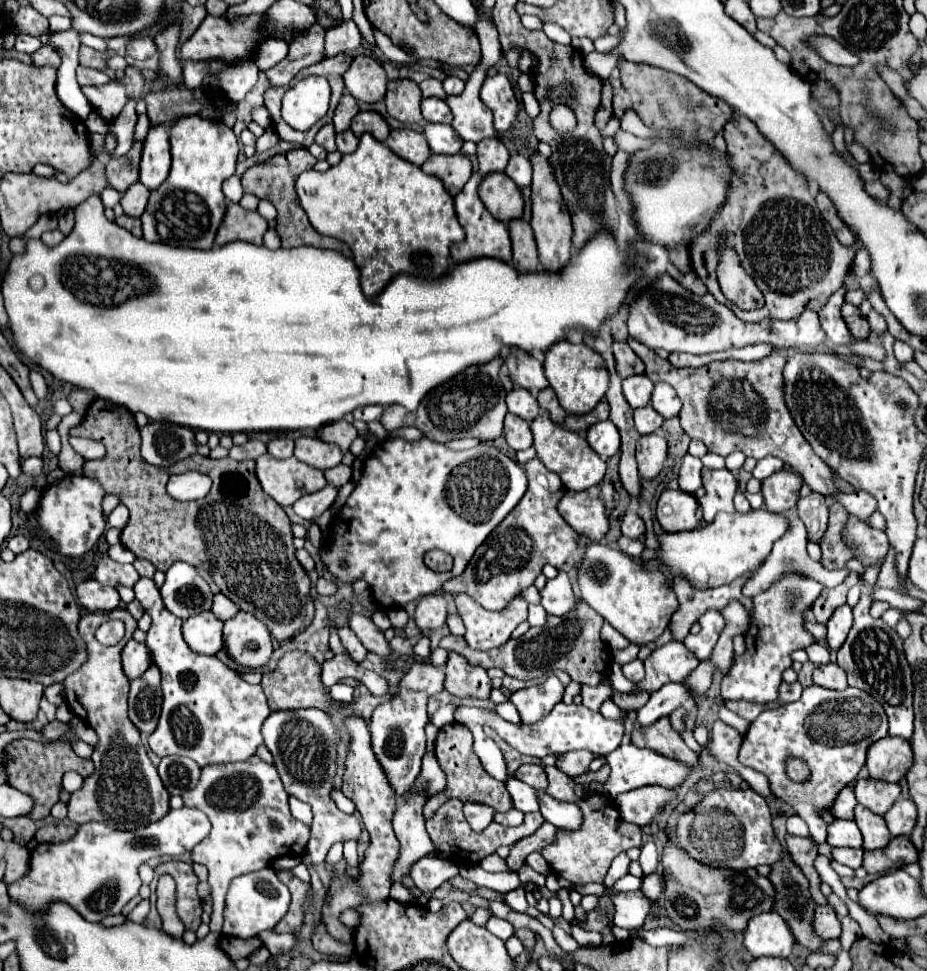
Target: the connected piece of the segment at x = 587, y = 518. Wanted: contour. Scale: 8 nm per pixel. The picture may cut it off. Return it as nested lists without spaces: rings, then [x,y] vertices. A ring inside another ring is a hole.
[[[566,492],[558,504],[562,518],[584,538],[602,540],[608,532],[608,516],[600,498],[590,498],[588,492]]]

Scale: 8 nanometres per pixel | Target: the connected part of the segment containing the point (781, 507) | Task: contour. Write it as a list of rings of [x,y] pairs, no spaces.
[[[782,468],[780,472],[766,478],[762,482],[762,496],[766,510],[782,514],[786,510],[796,508],[802,484],[804,484],[802,476],[788,468]]]

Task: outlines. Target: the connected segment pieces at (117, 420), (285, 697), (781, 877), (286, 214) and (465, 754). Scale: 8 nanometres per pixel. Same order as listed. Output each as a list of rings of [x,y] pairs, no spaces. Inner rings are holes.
[[[94,400],[82,424],[72,428],[70,436],[94,438],[106,446],[104,458],[84,462],[84,474],[90,478],[98,478],[104,490],[108,494],[116,494],[120,502],[130,510],[130,520],[122,530],[120,540],[134,556],[150,560],[156,566],[156,570],[162,572],[166,572],[178,560],[188,562],[194,568],[204,568],[212,576],[220,592],[226,594],[240,610],[250,612],[258,620],[262,620],[278,642],[288,640],[310,626],[314,618],[314,602],[310,598],[310,578],[294,556],[296,550],[292,546],[292,530],[290,530],[292,522],[282,510],[282,506],[276,504],[262,490],[254,474],[254,460],[232,460],[230,456],[222,460],[214,460],[214,458],[196,456],[196,458],[186,458],[186,462],[178,462],[170,470],[150,466],[140,456],[140,430],[136,426],[134,414],[106,400]],[[188,470],[196,470],[210,476],[212,490],[204,500],[180,502],[166,492],[168,476],[182,474]]]
[[[286,652],[272,672],[262,674],[262,688],[272,710],[296,710],[296,708],[320,708],[326,714],[332,712],[334,700],[328,688],[320,680],[322,666],[308,652]]]
[[[784,850],[784,854],[782,854],[782,858],[780,858],[778,862],[774,862],[774,866],[772,866],[770,874],[768,874],[768,880],[772,882],[772,886],[774,886],[774,890],[776,890],[774,908],[772,908],[772,910],[778,912],[778,914],[786,920],[786,924],[790,926],[790,930],[792,930],[792,934],[794,934],[794,938],[796,938],[798,944],[806,946],[810,952],[818,952],[820,946],[824,944],[824,940],[822,940],[818,934],[814,934],[814,930],[812,930],[812,920],[814,920],[816,902],[814,902],[812,896],[810,896],[808,878],[806,878],[804,872],[792,862],[792,858],[790,858],[790,854],[788,854],[786,850]]]
[[[296,148],[296,150],[290,150],[290,152],[282,152],[282,154],[276,154],[276,156],[268,158],[262,164],[256,164],[256,166],[248,168],[242,174],[242,186],[244,186],[246,192],[250,192],[254,196],[260,196],[260,198],[268,198],[276,206],[276,210],[278,210],[276,232],[282,238],[282,246],[284,248],[296,248],[296,246],[328,248],[328,250],[336,250],[336,252],[352,258],[352,252],[350,252],[350,248],[344,242],[340,242],[336,238],[330,238],[330,236],[318,234],[312,228],[312,224],[308,222],[304,210],[298,204],[298,194],[296,194],[296,188],[294,188],[296,178],[300,176],[300,172],[310,170],[314,164],[316,164],[316,158],[306,148]]]
[[[454,722],[450,726],[444,726],[440,728],[438,732],[438,738],[436,738],[436,748],[434,748],[434,754],[440,762],[440,768],[446,772],[448,776],[448,786],[442,794],[438,796],[432,796],[426,804],[424,804],[424,818],[432,818],[434,812],[450,798],[458,798],[462,802],[480,802],[480,804],[486,804],[486,806],[492,806],[496,812],[508,812],[512,808],[512,800],[510,800],[510,794],[506,790],[506,786],[498,780],[494,780],[490,774],[486,774],[486,770],[482,768],[478,756],[474,754],[472,750],[472,732],[466,730],[466,726]]]

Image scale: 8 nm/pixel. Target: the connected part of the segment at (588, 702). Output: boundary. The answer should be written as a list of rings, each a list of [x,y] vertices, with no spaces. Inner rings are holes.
[[[598,684],[598,686],[582,686],[582,704],[594,712],[600,710],[604,700],[610,700],[612,694],[616,690],[612,686],[606,684]]]

